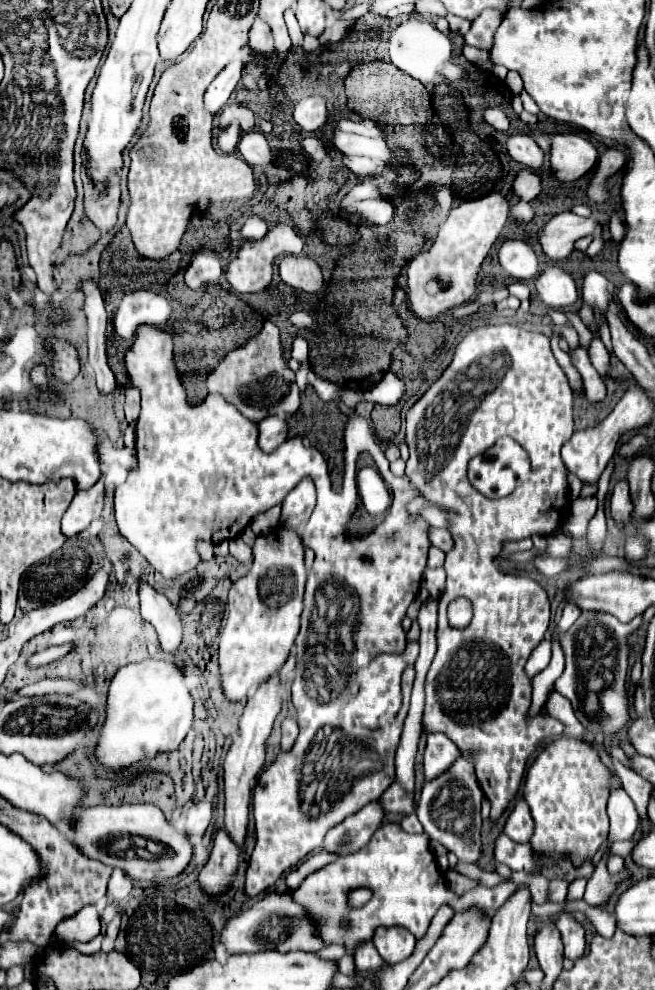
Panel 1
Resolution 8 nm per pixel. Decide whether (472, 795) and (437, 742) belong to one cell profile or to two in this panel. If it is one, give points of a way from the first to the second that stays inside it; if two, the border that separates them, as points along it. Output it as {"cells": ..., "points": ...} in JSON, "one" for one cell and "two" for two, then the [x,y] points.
{"cells":"two","points":[[427,780],[434,779],[435,775],[446,771],[447,767],[450,767],[451,763],[454,763],[455,759],[459,756],[459,751]]}

